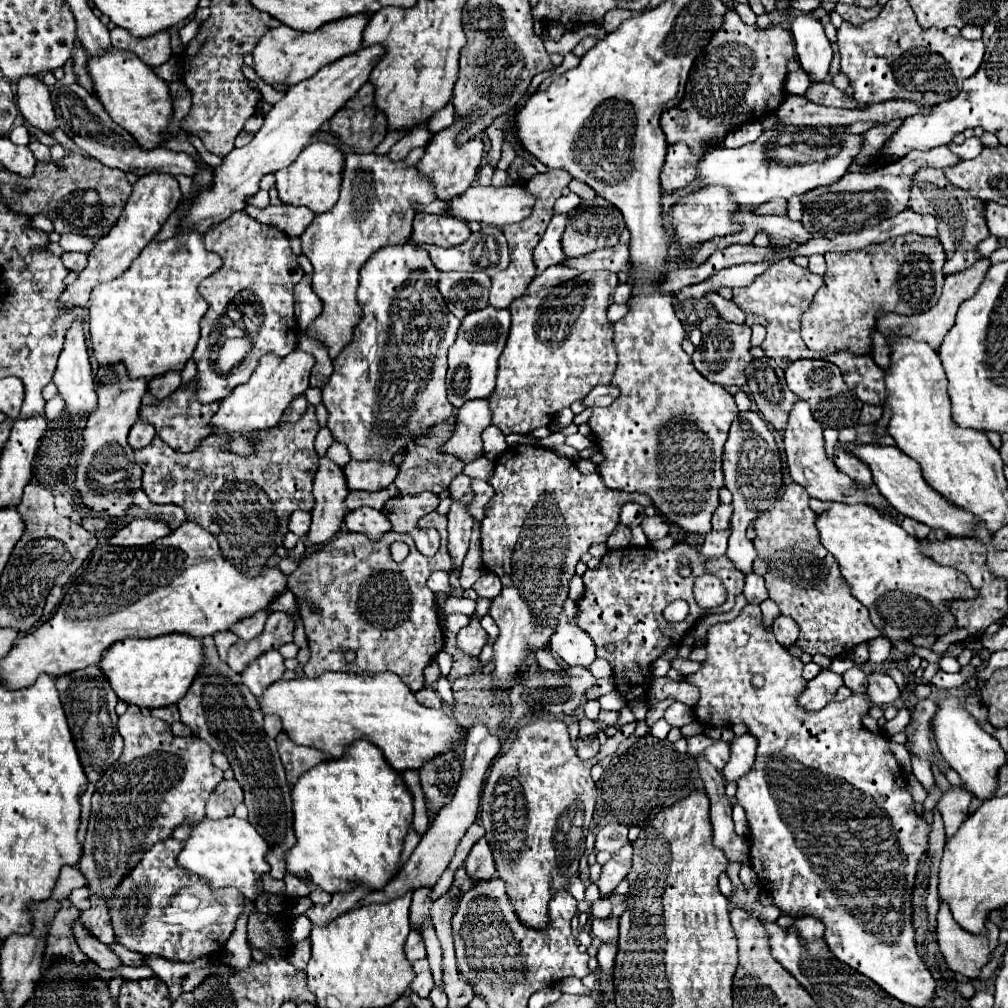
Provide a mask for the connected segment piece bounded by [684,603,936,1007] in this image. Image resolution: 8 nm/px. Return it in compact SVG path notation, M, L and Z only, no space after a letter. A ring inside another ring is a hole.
M748 603L740 615L728 623L716 623L708 629L706 635L706 659L702 661L702 667L692 673L692 675L684 675L684 681L696 685L700 689L700 701L694 707L694 715L696 719L706 725L706 727L730 727L736 723L744 723L748 727L748 733L752 733L758 739L758 757L756 763L752 767L752 771L748 775L744 775L744 779L740 779L738 783L738 803L744 807L746 815L748 815L748 825L750 825L750 863L754 867L754 871L758 873L760 879L760 887L764 891L768 891L774 899L774 905L778 909L782 909L784 915L798 919L802 917L816 917L824 923L826 931L824 931L824 941L828 945L828 949L832 951L832 955L850 965L852 969L860 971L862 975L870 977L874 983L878 983L886 993L890 993L892 997L914 1005L914 1007L926 1007L928 1001L934 997L934 989L936 989L936 979L932 977L932 973L928 971L928 967L924 965L924 961L918 955L916 949L916 941L914 941L914 927L912 927L912 887L914 887L914 877L916 877L916 869L918 863L922 859L922 855L928 849L928 833L930 833L930 825L914 811L914 799L906 789L906 779L896 763L894 753L890 751L890 739L886 735L876 735L866 731L866 727L862 725L862 717L868 715L870 709L870 701L866 695L850 695L844 701L830 701L824 709L820 711L808 711L804 707L798 705L798 697L804 693L808 681L802 677L802 667L804 663L798 663L786 647L782 647L774 633L770 629L764 629L762 625L762 611L758 609L758 605ZM754 675L762 675L764 677L764 685L762 687L754 687L752 685L752 677Z

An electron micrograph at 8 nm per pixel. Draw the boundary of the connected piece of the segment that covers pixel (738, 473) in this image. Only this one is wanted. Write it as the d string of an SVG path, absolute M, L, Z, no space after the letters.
M756 411L738 413L738 417L732 421L730 435L728 435L728 441L724 447L722 467L724 467L726 487L730 489L730 493L734 497L734 501L732 501L734 515L730 519L732 535L730 535L726 557L742 573L748 573L748 571L752 571L752 563L756 559L756 549L754 549L752 541L746 537L746 529L768 507L772 507L778 491L782 489L782 477L784 477L782 459L780 459L780 451L778 451L774 433L768 429L766 421Z

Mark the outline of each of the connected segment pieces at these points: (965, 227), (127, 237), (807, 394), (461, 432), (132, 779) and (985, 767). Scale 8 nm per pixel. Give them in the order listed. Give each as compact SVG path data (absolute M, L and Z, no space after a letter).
M918 169L912 175L912 189L910 189L910 203L908 207L916 213L932 213L940 223L940 235L938 239L944 245L946 251L946 265L944 275L952 271L962 271L964 267L970 267L980 255L976 253L976 243L990 237L990 231L986 227L986 205L984 201L972 197L968 191L954 187L944 171L940 169Z
M150 173L150 175L142 175L138 177L138 181L132 185L132 199L128 199L126 207L124 207L124 215L120 217L120 223L116 223L116 227L112 227L112 231L108 233L108 237L102 237L96 247L88 253L88 265L84 271L80 271L78 279L66 287L66 291L60 297L60 305L62 307L74 307L74 305L86 305L90 291L106 281L116 279L118 275L122 275L128 265L140 255L140 251L156 237L156 233L160 231L160 227L164 225L164 221L168 219L168 215L176 209L178 201L180 201L180 187L174 175L168 173Z
M798 359L786 369L786 383L790 391L794 391L798 397L806 399L812 407L812 413L816 415L816 421L822 423L822 427L852 427L858 423L858 415L862 409L862 401L856 399L856 395L848 389L848 385L842 381L842 373L838 367L834 367L828 361L822 359Z
M472 399L460 407L456 413L456 431L444 443L442 451L456 455L464 463L476 459L482 451L480 433L492 423L492 411L488 399Z
M128 705L126 713L118 717L118 731L124 739L124 749L120 759L114 763L114 769L104 773L102 779L96 783L96 791L92 795L92 813L84 843L84 853L78 863L82 875L86 877L86 887L90 889L90 909L80 915L82 925L98 937L102 943L114 941L114 929L110 921L108 903L120 885L120 881L140 863L142 855L158 841L170 837L170 833L182 825L196 819L202 819L206 799L210 791L222 781L222 771L212 763L212 747L196 737L176 737L168 729L168 725L152 715L142 715L136 705Z
M950 693L938 701L938 709L932 717L932 733L934 741L946 759L946 763L962 777L966 789L972 795L980 795L980 799L994 797L996 791L996 771L1006 763L1006 753L1000 747L998 739L986 733L978 721L970 715L964 705L964 699L956 693Z

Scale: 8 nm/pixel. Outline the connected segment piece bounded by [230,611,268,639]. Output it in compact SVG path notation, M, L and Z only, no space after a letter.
M258 611L258 613L254 613L252 617L248 617L248 619L244 619L244 621L238 621L236 625L232 625L230 631L234 631L240 639L254 639L254 637L262 635L266 617L268 617L266 611Z

